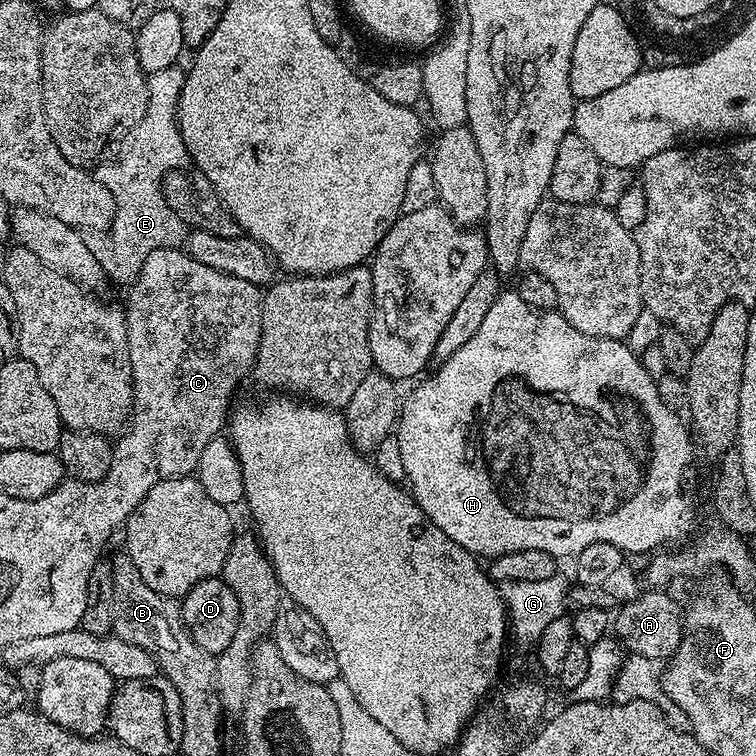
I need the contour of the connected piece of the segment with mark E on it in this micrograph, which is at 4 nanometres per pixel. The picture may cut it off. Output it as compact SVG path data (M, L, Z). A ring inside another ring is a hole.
M174 63L148 76L146 112L119 145L120 161L103 177L116 207L112 224L105 231L87 237L90 254L98 258L105 277L123 286L131 285L138 278L142 262L146 262L154 250L180 248L186 240L186 225L168 205L163 185L169 174L183 169L190 160L180 125L176 123L176 102L186 75L180 67Z

